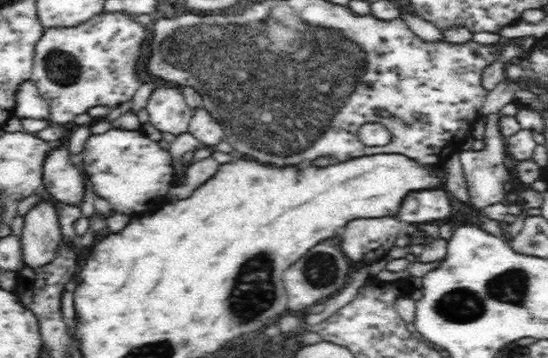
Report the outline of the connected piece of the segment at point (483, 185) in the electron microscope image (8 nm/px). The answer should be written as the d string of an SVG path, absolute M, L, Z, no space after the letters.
M498 112L485 117L484 133L481 137L485 147L482 150L461 151L461 162L468 195L476 197L476 199L470 199L470 207L474 207L477 211L492 204L502 203L507 198L504 184L510 179L510 171L508 166L503 164L504 159L508 156L507 138L501 128L501 119L504 116Z

